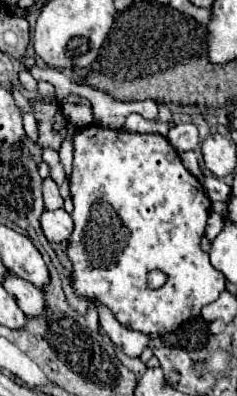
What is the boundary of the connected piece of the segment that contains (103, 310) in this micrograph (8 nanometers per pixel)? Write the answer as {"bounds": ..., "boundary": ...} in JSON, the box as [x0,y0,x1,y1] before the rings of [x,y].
{"bounds":[91,299,149,357],"boundary":[[[91,299],[91,303],[93,303],[93,307],[99,313],[99,325],[105,329],[105,333],[111,337],[111,341],[115,345],[119,345],[127,355],[139,357],[141,351],[147,347],[149,337],[143,335],[143,333],[139,333],[139,331],[133,331],[133,329],[121,325],[115,319],[115,315],[103,303],[99,303],[97,299]]]}

